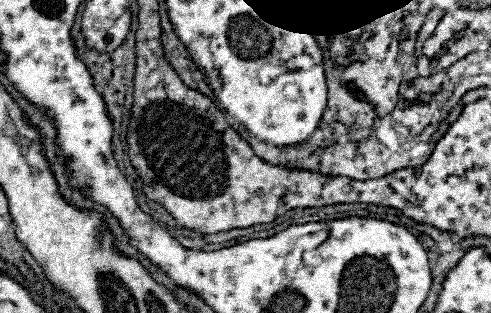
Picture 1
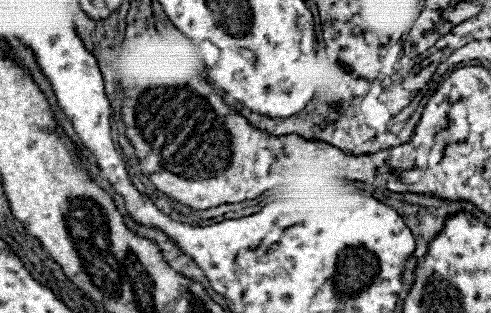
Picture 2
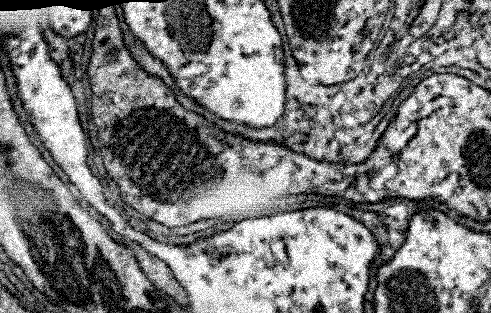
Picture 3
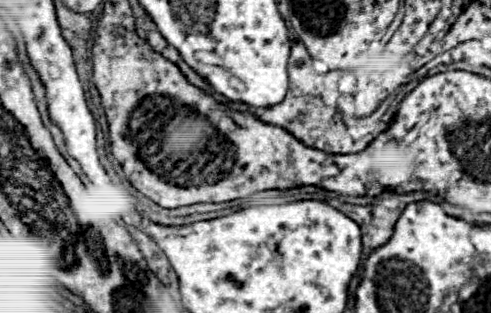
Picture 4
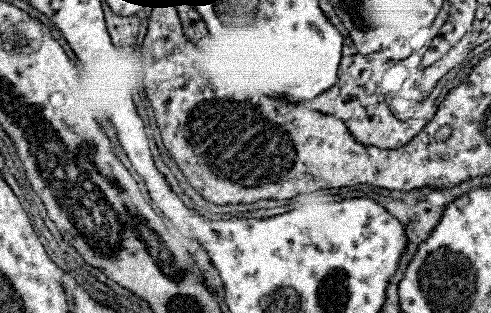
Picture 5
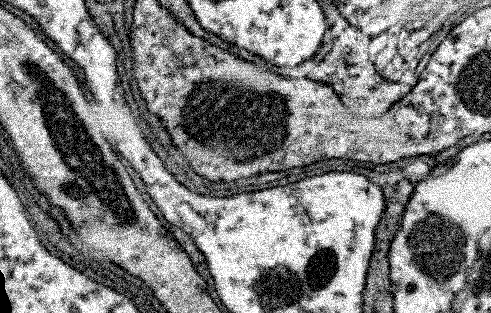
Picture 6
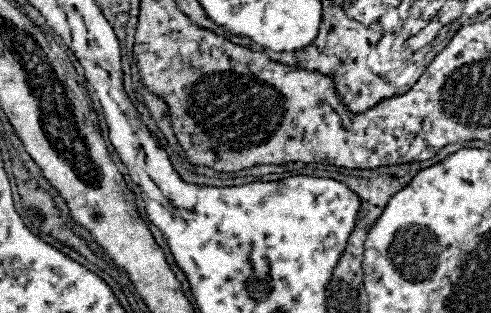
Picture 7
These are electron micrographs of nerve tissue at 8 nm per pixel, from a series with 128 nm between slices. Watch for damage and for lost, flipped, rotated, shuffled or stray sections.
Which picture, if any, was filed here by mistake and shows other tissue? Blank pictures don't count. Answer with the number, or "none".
none

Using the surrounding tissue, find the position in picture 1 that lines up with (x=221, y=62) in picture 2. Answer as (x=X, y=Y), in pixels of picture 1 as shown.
(x=232, y=82)

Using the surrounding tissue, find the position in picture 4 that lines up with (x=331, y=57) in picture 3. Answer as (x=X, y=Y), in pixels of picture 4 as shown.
(x=337, y=54)

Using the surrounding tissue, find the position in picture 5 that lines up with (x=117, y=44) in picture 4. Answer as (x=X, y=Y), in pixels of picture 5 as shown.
(x=163, y=52)

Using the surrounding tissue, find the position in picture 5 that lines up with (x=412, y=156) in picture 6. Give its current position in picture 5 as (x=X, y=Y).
(x=423, y=182)

